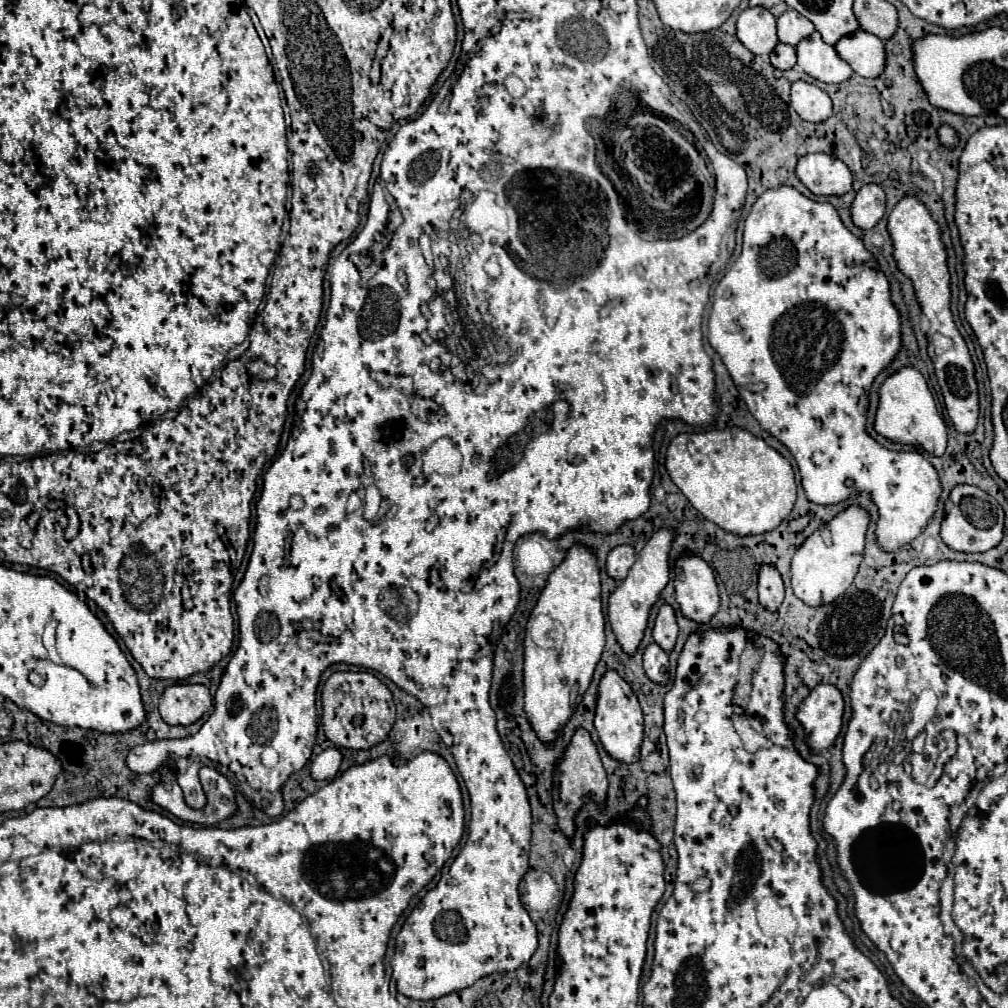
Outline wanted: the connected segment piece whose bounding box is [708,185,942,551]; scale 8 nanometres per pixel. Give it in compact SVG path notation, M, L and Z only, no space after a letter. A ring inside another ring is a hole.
M778 187L778 189L770 189L764 191L756 203L752 205L746 223L744 223L744 245L742 245L742 255L736 259L736 263L732 265L732 269L722 277L722 281L718 283L716 291L714 291L714 303L712 303L712 311L710 311L710 321L708 321L708 341L710 345L716 349L716 353L722 357L728 373L734 379L734 385L738 387L738 393L742 395L744 403L748 405L750 413L756 417L756 421L760 423L762 429L766 429L770 435L774 435L776 439L780 439L790 453L794 455L798 467L800 467L800 475L802 475L802 487L806 491L806 497L812 503L820 503L820 505L828 505L828 503L838 503L844 501L852 495L854 491L866 491L872 495L874 503L878 505L880 511L880 519L876 525L876 537L880 547L884 547L886 551L894 551L904 543L910 543L930 521L930 517L936 511L936 503L938 497L942 493L940 489L940 481L936 475L936 469L924 459L922 453L918 451L890 451L884 449L882 445L878 445L866 431L864 431L864 423L866 423L866 407L868 407L868 399L866 393L872 385L872 381L876 379L876 375L894 359L894 355L900 349L900 317L896 307L890 301L890 287L888 287L888 279L884 277L884 273L878 269L876 259L872 257L872 253L864 247L864 243L854 237L840 221L838 211L830 205L830 203L820 203L820 201L812 201L808 197L804 197L802 193L798 193L794 187Z

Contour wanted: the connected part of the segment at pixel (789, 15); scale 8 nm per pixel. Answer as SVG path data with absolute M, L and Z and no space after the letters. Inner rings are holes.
M794 9L782 13L776 21L778 21L778 41L786 45L798 45L814 31L814 25Z

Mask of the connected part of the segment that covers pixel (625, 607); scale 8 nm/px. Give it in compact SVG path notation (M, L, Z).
M660 529L658 533L654 533L652 539L646 543L646 547L638 553L638 561L632 565L626 579L622 579L622 583L612 591L608 599L608 619L612 631L628 655L632 655L638 649L638 643L642 641L646 629L650 607L656 603L660 591L668 583L668 551L672 537L674 533L670 529Z

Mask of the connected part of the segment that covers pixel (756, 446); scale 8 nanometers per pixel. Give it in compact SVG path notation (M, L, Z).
M744 427L680 433L666 451L666 469L686 499L718 527L738 535L776 529L796 503L796 479L790 461Z

